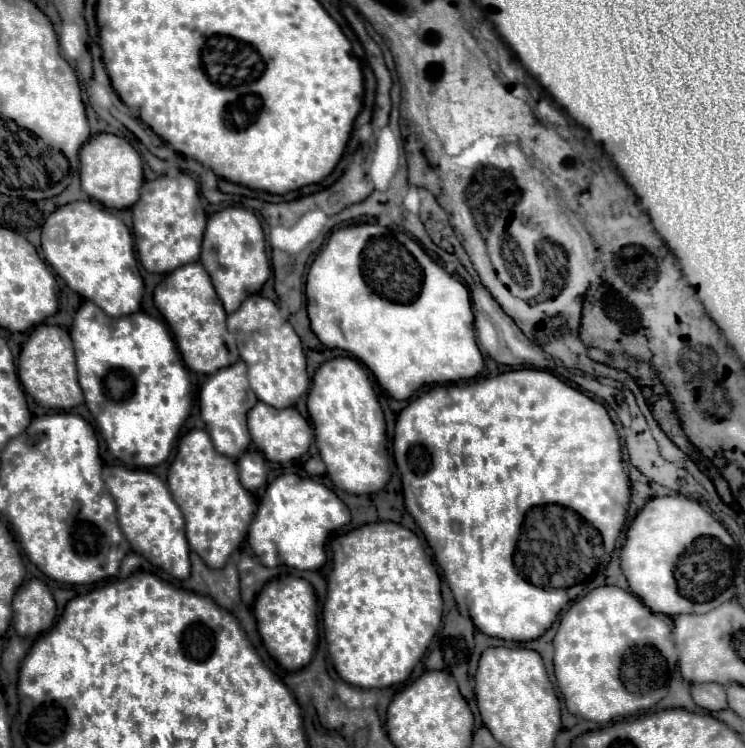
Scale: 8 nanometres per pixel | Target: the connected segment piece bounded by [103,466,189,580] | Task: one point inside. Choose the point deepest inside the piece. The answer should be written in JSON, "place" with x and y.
{"place":[151,521]}

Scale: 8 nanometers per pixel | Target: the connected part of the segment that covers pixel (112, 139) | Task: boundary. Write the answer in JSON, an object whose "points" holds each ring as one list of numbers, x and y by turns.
{"points":[[97,134,79,150,81,158,81,188,93,200,107,208,129,208,139,200,143,182,143,162,137,150,115,134]]}

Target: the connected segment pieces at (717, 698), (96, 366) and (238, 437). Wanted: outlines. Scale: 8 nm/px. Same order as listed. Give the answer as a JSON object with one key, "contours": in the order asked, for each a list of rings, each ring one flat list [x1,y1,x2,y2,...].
{"contours":[[[693,684,691,686,691,696,693,696,693,702,699,708,705,708,709,712,727,708,725,688,721,684]],[[87,300,73,318,71,340,85,404,111,454,131,468,167,460,191,408,189,374,167,324,145,312,111,318]],[[239,360,227,368,221,368,219,372,215,372,207,378,207,382,203,384,201,394,199,394,199,406,201,406,201,418,209,430,209,436,213,440,217,452,221,452,229,458,239,458,247,450,251,438,249,438,245,416,255,406,255,402,257,402,257,396,249,388,243,360]]]}

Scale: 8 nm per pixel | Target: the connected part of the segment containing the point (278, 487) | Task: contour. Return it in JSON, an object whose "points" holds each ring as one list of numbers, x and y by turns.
{"points":[[297,474,277,476,265,490,253,524,249,524,249,546,263,566,291,566,297,570,319,570,327,556,325,544,341,526,349,524,347,506,327,486]]}

